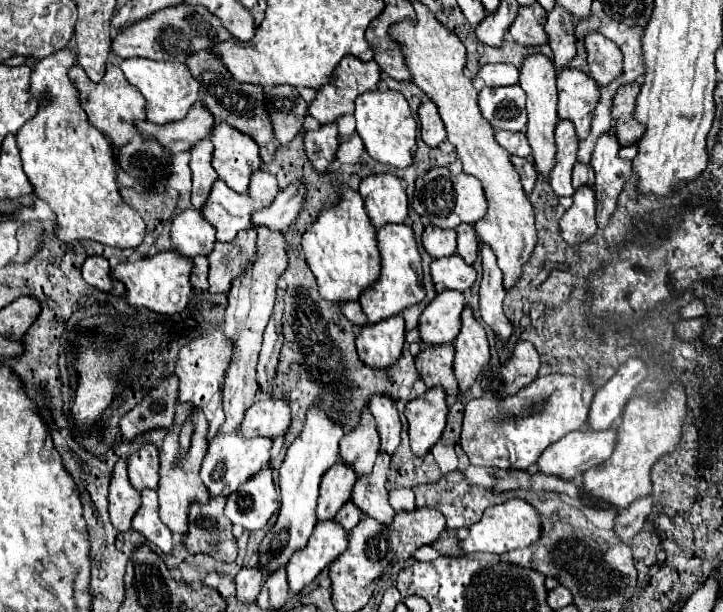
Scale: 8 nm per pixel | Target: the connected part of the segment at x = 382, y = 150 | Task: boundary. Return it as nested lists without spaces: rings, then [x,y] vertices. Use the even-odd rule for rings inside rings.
[[[375,90],[375,92],[361,94],[355,100],[355,118],[357,118],[357,134],[361,136],[373,160],[395,168],[409,168],[413,164],[413,152],[417,148],[415,146],[417,122],[411,116],[409,104],[401,92]]]

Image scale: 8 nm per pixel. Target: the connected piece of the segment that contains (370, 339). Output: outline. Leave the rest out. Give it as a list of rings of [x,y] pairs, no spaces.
[[[403,316],[387,318],[375,326],[367,324],[357,336],[357,352],[365,366],[373,370],[387,370],[403,356],[405,322]]]

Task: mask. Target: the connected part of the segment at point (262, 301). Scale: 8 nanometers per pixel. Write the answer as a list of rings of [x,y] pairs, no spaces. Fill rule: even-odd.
[[[267,226],[257,228],[257,254],[253,258],[253,264],[245,270],[243,276],[239,276],[231,290],[229,290],[229,306],[225,312],[225,326],[223,332],[227,338],[233,342],[233,354],[231,362],[225,374],[225,384],[223,384],[223,408],[225,408],[225,422],[219,428],[219,432],[235,432],[239,428],[239,422],[243,420],[245,412],[253,406],[257,398],[257,380],[255,380],[255,368],[257,368],[257,358],[261,350],[261,338],[263,330],[269,322],[269,316],[273,312],[275,304],[275,294],[277,294],[277,280],[285,272],[289,254],[287,254],[287,240],[283,230],[269,230]]]

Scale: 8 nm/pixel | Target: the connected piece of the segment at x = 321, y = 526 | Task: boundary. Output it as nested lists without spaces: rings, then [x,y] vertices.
[[[317,522],[307,548],[303,548],[303,554],[295,554],[295,558],[291,558],[285,566],[291,592],[299,594],[305,586],[309,586],[323,568],[345,552],[345,548],[347,534],[341,526],[333,526],[333,522]]]

